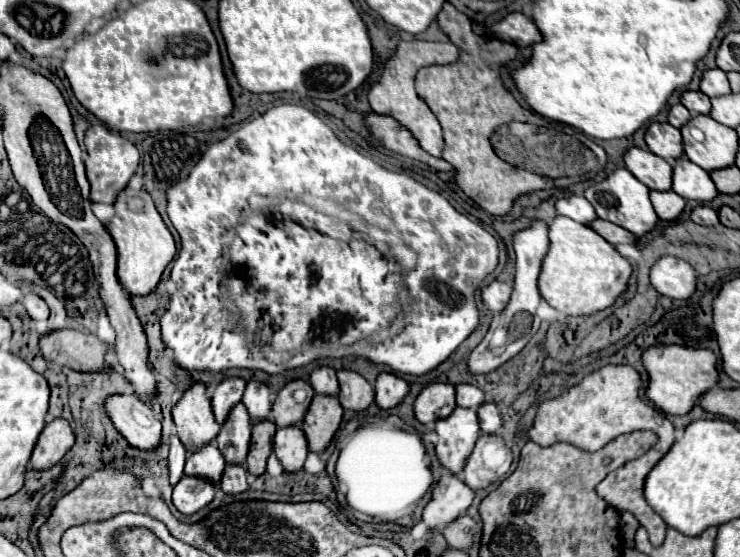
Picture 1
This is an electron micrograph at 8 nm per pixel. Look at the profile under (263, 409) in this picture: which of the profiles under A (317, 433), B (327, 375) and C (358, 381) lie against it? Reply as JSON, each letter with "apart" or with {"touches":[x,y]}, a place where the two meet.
{"A":"apart","B":"apart","C":"apart"}

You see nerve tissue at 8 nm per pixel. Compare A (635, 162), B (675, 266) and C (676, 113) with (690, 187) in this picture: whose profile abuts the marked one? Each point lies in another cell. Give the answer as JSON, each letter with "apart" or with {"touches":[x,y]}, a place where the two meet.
{"A":{"touches":[671,175]},"B":"apart","C":"apart"}

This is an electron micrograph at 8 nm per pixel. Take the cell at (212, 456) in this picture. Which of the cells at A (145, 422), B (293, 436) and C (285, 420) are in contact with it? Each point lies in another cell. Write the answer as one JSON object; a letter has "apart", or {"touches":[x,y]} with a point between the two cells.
{"A":"apart","B":"apart","C":"apart"}

